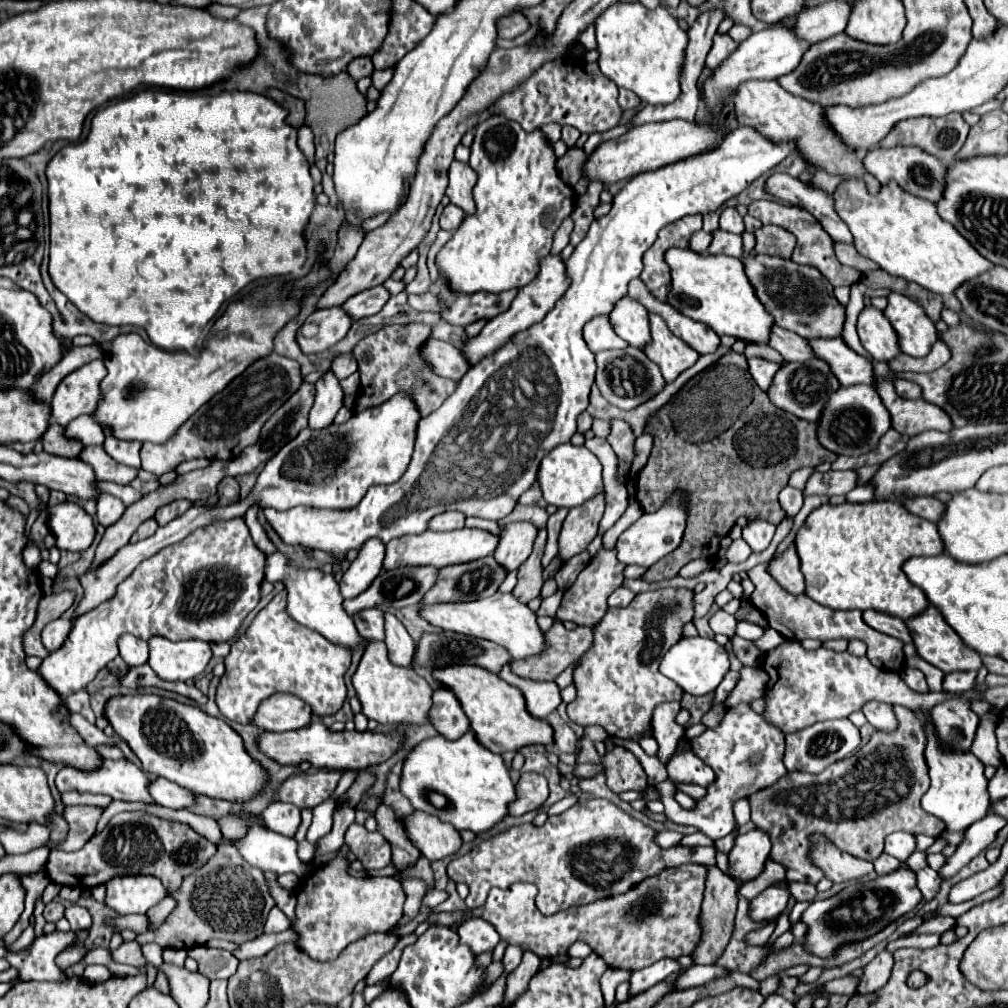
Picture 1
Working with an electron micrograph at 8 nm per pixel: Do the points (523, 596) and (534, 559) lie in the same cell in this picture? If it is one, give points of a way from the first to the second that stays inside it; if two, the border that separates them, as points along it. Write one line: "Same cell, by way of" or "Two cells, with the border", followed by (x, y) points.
Same cell, by way of (529, 578)

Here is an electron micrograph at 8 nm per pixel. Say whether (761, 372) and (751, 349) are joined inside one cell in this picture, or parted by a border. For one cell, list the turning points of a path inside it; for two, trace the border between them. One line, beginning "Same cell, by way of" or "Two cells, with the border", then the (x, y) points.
Two cells, with the border (747, 359), (750, 359), (751, 357), (760, 357), (768, 359), (769, 361), (775, 362), (776, 364), (780, 365)

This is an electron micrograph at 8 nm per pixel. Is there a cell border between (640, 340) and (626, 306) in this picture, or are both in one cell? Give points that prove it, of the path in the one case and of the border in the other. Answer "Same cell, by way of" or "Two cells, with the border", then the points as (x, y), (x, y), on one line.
Same cell, by way of (630, 325)

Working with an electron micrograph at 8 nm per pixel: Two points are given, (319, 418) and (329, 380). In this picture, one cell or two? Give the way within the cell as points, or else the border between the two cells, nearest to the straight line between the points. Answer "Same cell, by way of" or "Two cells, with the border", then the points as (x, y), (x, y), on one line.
Same cell, by way of (334, 401)

